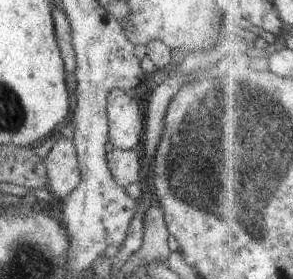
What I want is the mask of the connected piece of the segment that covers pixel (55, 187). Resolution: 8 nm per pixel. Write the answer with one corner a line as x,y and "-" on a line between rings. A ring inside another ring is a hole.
62,137
51,142
51,149
43,160
48,177
46,187
53,195
65,199
81,181
73,139

